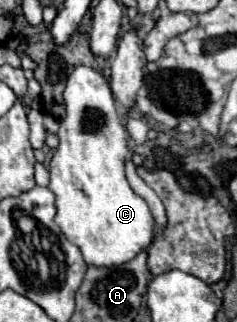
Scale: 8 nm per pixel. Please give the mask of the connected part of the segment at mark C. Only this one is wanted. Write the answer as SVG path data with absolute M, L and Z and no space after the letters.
M76 67L68 77L66 91L66 117L60 119L60 145L50 161L50 189L56 195L56 217L54 223L60 227L64 237L80 247L86 265L94 267L116 267L134 259L140 251L144 251L154 237L154 217L146 205L146 201L136 195L124 175L126 161L126 127L122 117L116 111L112 91L102 73L90 67Z

